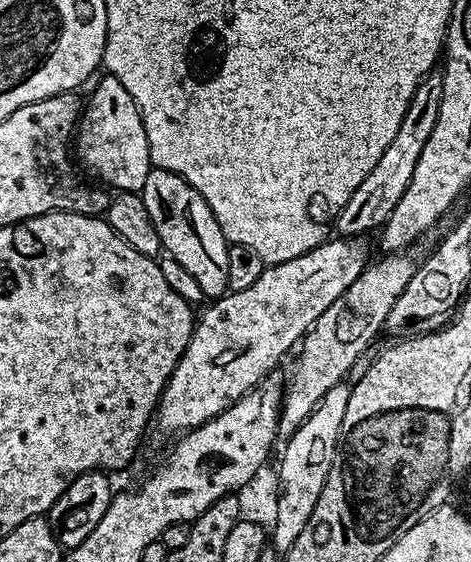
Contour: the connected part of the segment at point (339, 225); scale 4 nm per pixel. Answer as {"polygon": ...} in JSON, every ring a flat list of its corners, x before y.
{"polygon":[[431,73,422,76,420,85,412,93,412,101,408,105,408,113,404,113,404,121,400,121,400,129,396,129,396,137,388,149,376,161,372,173,356,185,356,193,348,197,348,201,336,216,336,231,339,236,366,235,370,231,377,232,385,224,386,218,400,205,400,197,404,197,404,189,412,181,412,173,416,173,416,161,420,161,420,153,424,153,424,145,428,137,432,137,432,128,436,126,436,113,440,113,440,97,442,96,441,74]]}

